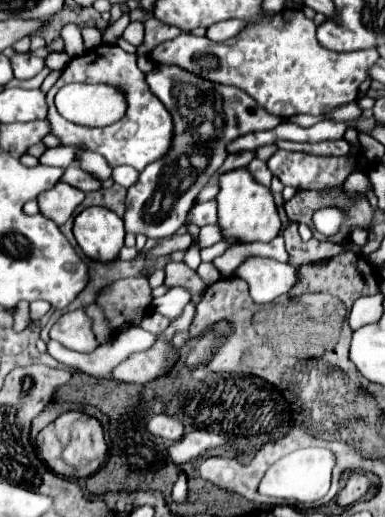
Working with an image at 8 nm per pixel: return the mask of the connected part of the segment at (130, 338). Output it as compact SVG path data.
M133 326L125 332L121 332L117 338L111 338L105 346L101 346L93 354L79 354L79 352L67 350L65 346L61 346L55 340L47 342L47 350L63 366L79 368L81 372L85 372L89 376L103 376L103 374L107 376L129 354L133 354L137 350L147 350L153 344L153 340L155 340L155 336L151 332L145 332L143 328Z

